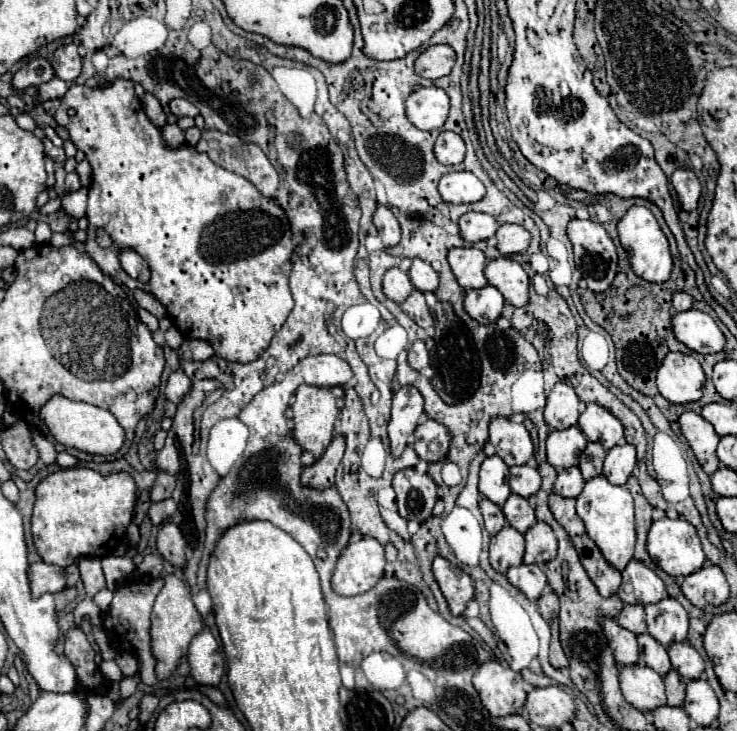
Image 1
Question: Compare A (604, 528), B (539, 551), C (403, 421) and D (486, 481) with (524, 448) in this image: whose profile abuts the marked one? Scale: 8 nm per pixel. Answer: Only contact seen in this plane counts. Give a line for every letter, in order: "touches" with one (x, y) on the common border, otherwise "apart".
A: apart
B: apart
C: apart
D: touches (502, 461)

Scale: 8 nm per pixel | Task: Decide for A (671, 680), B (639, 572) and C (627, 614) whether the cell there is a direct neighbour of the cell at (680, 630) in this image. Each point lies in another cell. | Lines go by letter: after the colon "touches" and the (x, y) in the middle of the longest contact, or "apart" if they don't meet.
A: apart
B: touches (656, 602)
C: touches (645, 619)

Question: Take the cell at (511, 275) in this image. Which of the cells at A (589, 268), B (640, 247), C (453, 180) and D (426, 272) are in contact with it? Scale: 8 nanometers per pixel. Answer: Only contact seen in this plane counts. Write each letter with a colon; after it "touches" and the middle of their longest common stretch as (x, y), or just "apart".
A: apart
B: apart
C: apart
D: apart

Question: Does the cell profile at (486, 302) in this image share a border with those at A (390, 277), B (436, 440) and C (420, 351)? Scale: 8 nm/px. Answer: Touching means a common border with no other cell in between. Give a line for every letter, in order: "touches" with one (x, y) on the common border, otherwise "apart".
A: apart
B: apart
C: apart

